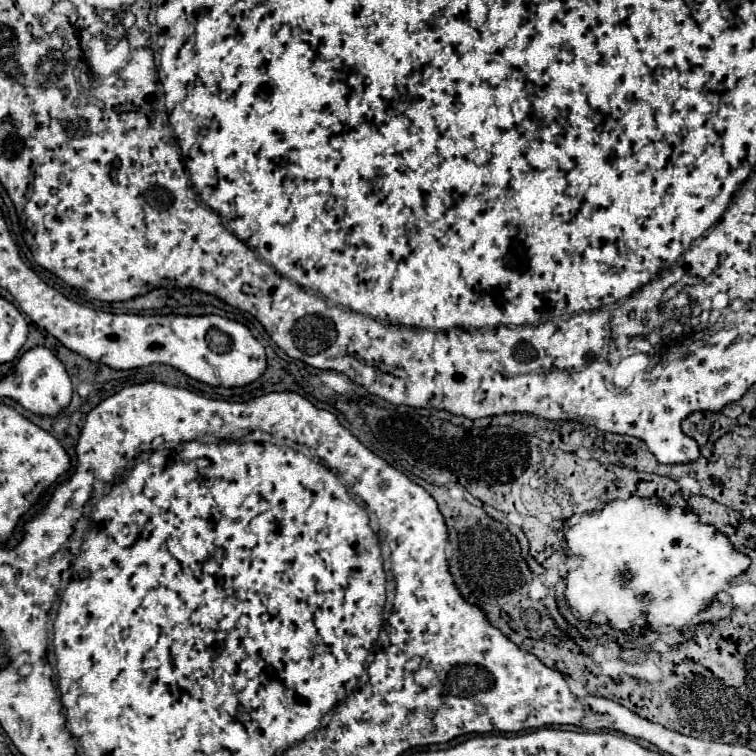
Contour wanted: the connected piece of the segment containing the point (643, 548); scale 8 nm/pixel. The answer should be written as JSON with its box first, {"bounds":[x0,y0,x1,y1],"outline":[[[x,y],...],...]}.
{"bounds":[562,495,752,641],"outline":[[[632,495],[628,499],[606,501],[598,511],[568,517],[562,531],[566,541],[564,555],[568,559],[564,599],[570,611],[590,629],[598,625],[594,619],[604,615],[604,621],[612,629],[622,631],[624,639],[630,641],[642,637],[644,629],[652,633],[660,633],[668,627],[686,631],[692,619],[712,605],[714,595],[720,593],[728,581],[742,575],[752,563],[748,555],[732,547],[728,535],[716,531],[712,525],[700,523],[690,507],[672,507],[658,497],[644,499]]]}

